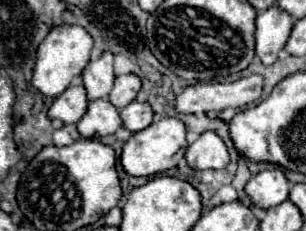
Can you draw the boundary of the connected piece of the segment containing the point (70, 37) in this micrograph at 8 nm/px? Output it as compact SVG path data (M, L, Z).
M78 24L54 26L48 32L48 36L42 40L42 44L38 46L36 66L34 66L34 74L32 74L32 84L42 94L46 94L50 98L56 98L86 68L86 64L90 60L90 54L92 54L92 48L94 48L92 36L88 36L88 32L84 32L84 28L80 28Z

